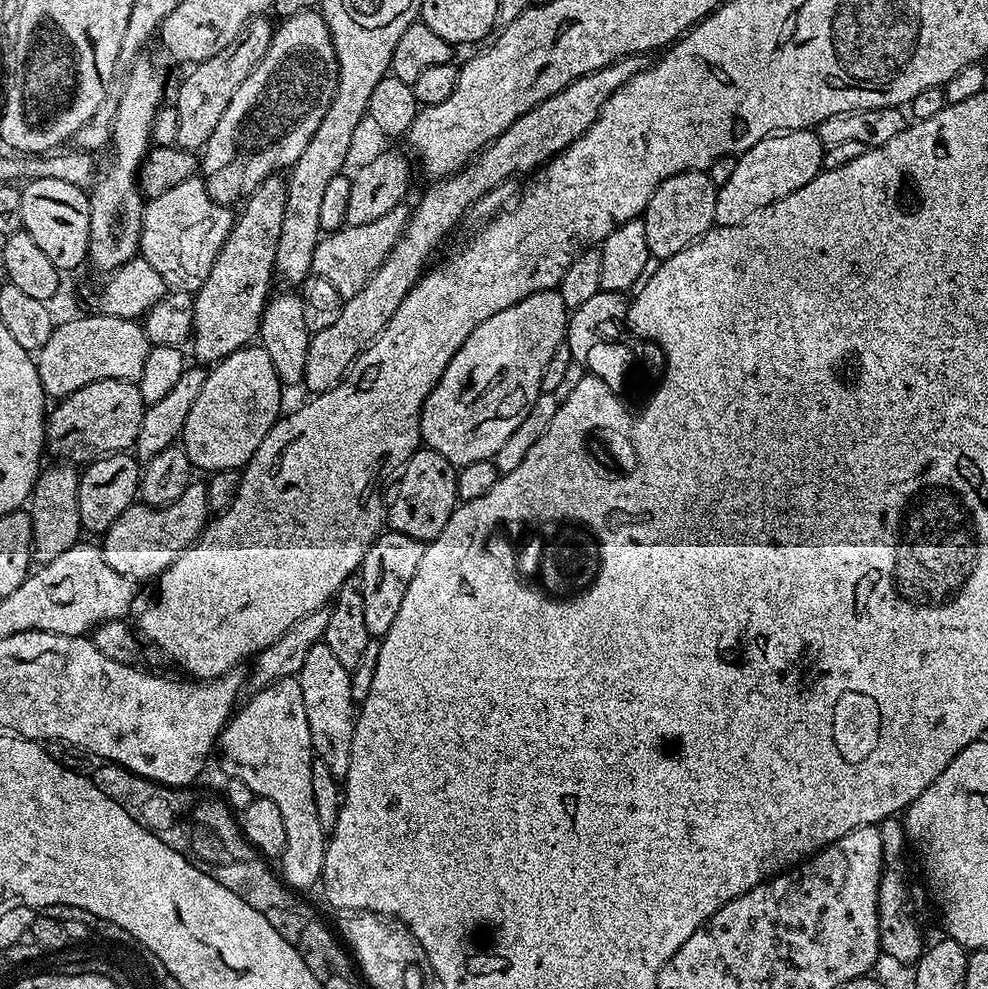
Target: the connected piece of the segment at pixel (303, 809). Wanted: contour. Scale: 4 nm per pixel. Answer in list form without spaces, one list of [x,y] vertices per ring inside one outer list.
[[[296,676],[275,680],[265,688],[253,691],[248,701],[235,709],[234,715],[224,726],[218,741],[218,756],[224,776],[238,778],[250,786],[253,797],[270,798],[282,814],[286,830],[286,846],[278,858],[279,875],[293,890],[312,888],[321,883],[320,875],[326,854],[326,829],[318,822],[318,806],[314,806],[314,786],[310,786],[310,774],[314,763],[314,753],[310,742],[310,722],[306,722],[306,702],[302,702],[302,686]]]

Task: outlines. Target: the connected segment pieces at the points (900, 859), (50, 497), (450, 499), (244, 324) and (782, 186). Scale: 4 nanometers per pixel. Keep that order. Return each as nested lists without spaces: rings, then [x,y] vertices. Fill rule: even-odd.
[[[889,818],[880,821],[878,827],[884,843],[884,872],[878,886],[878,930],[880,931],[881,953],[902,961],[915,962],[920,959],[926,947],[924,928],[916,917],[916,900],[908,885],[908,872],[904,869],[904,844],[906,828],[899,819]]]
[[[56,462],[53,468],[45,467],[36,484],[32,487],[32,495],[26,505],[26,511],[32,519],[32,559],[37,565],[50,562],[62,554],[62,550],[70,550],[81,539],[80,511],[78,510],[78,490],[80,489],[80,472],[71,463]]]
[[[421,446],[405,462],[399,473],[400,485],[396,488],[392,500],[386,504],[386,524],[391,531],[401,532],[415,540],[425,542],[433,540],[450,522],[452,511],[458,507],[456,498],[457,465],[451,464],[442,454],[433,448]]]
[[[280,174],[258,182],[256,189],[243,201],[239,209],[241,212],[235,217],[222,250],[218,250],[218,258],[214,258],[214,266],[210,266],[210,274],[206,274],[202,286],[194,293],[190,347],[192,346],[193,354],[201,360],[197,360],[201,365],[215,365],[257,339],[260,319],[273,291],[278,234],[282,234],[282,214],[286,210],[287,189],[285,177]]]
[[[789,130],[767,136],[762,142],[758,142],[749,152],[743,153],[737,159],[734,174],[730,174],[726,183],[719,185],[714,206],[716,224],[722,228],[743,224],[745,220],[752,219],[752,215],[760,208],[765,208],[767,204],[772,204],[775,200],[786,198],[786,194],[806,186],[806,182],[813,180],[824,168],[824,150],[825,145],[820,143],[819,136],[812,130]]]

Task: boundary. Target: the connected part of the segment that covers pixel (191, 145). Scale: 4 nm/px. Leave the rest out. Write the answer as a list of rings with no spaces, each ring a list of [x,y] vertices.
[[[263,15],[252,17],[238,38],[226,46],[226,50],[195,65],[191,69],[192,73],[181,82],[174,100],[174,107],[178,110],[178,138],[175,147],[200,150],[208,143],[210,134],[214,134],[214,126],[218,126],[222,114],[226,114],[226,106],[230,106],[230,98],[234,98],[238,86],[250,78],[258,62],[262,62],[266,50],[270,50],[274,24],[264,19],[268,18]]]

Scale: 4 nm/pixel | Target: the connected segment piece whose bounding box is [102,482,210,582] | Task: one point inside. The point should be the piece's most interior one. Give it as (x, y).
(144, 541)

